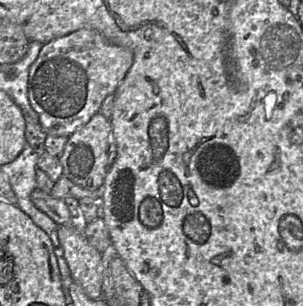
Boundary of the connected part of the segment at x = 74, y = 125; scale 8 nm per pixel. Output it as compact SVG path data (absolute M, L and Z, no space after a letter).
M81 28L44 44L29 70L28 97L46 134L70 136L83 127L97 112L103 100L114 94L133 64L134 53L130 48L110 43L100 32Z

